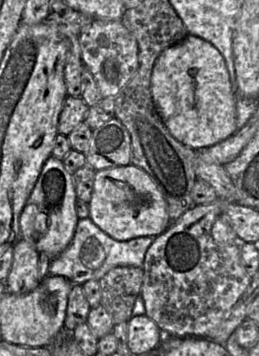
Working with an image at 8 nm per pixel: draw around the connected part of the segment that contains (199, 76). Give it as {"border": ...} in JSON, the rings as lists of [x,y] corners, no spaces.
{"border":[[[188,34],[182,41],[160,53],[152,69],[151,94],[156,110],[170,134],[189,148],[196,151],[206,149],[237,131],[236,96],[224,57],[204,39]]]}

